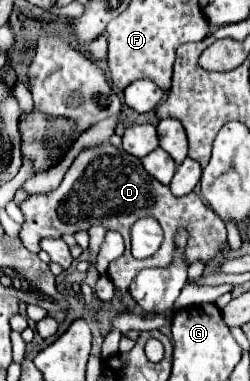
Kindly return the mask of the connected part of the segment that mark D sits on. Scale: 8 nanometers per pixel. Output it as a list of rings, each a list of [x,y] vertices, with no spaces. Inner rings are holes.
[[[111,143],[85,149],[79,153],[79,157],[73,161],[69,171],[65,173],[61,185],[55,191],[49,191],[45,195],[31,195],[21,203],[21,211],[25,215],[25,221],[21,225],[19,239],[21,243],[31,251],[39,251],[39,241],[45,237],[61,237],[65,234],[74,234],[85,227],[85,223],[95,223],[91,219],[99,219],[97,223],[115,229],[125,239],[125,253],[109,263],[107,275],[111,277],[115,289],[119,291],[119,301],[123,309],[133,311],[137,301],[129,295],[129,283],[137,277],[137,271],[147,267],[167,267],[173,263],[175,255],[175,235],[185,229],[187,231],[187,245],[185,245],[185,259],[191,265],[193,261],[209,263],[213,261],[225,247],[227,247],[227,229],[225,223],[195,195],[189,193],[185,197],[171,195],[169,187],[153,179],[141,165],[141,161],[123,149],[113,147]],[[139,217],[153,217],[159,221],[165,239],[153,257],[147,259],[135,259],[131,255],[131,243],[129,233],[133,223]]]

